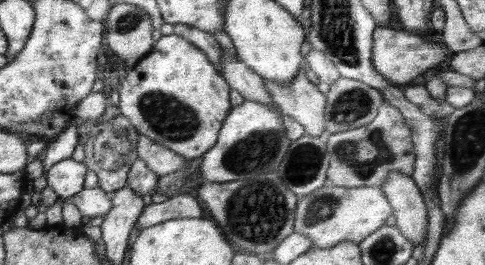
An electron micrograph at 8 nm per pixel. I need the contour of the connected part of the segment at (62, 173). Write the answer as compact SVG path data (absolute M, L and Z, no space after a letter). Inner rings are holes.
M72 157L60 160L46 172L47 186L59 197L68 200L83 190L88 169L84 161L77 161Z

